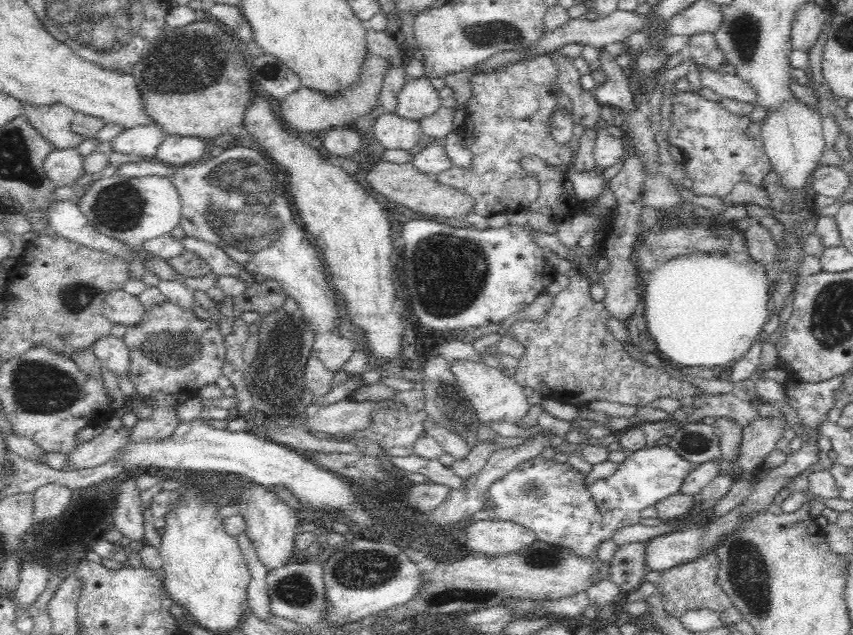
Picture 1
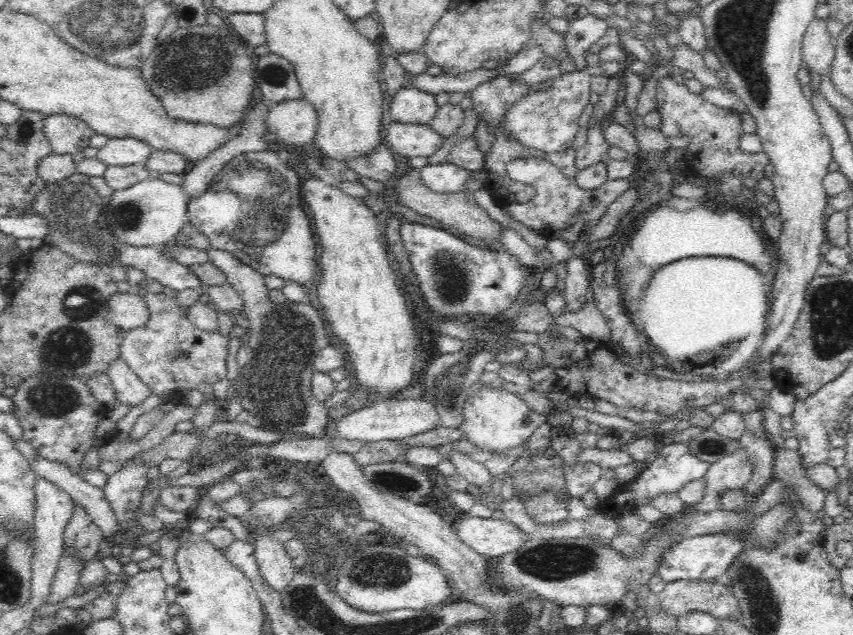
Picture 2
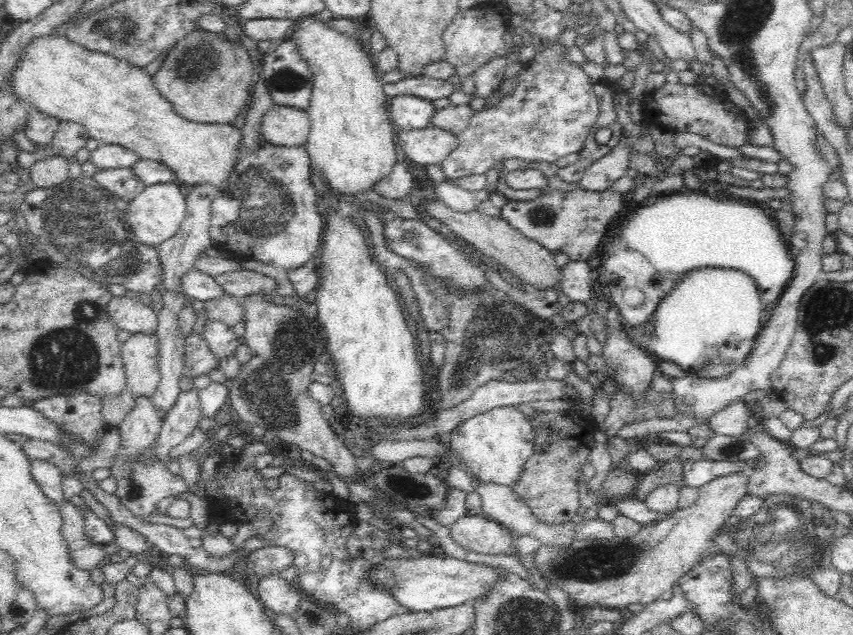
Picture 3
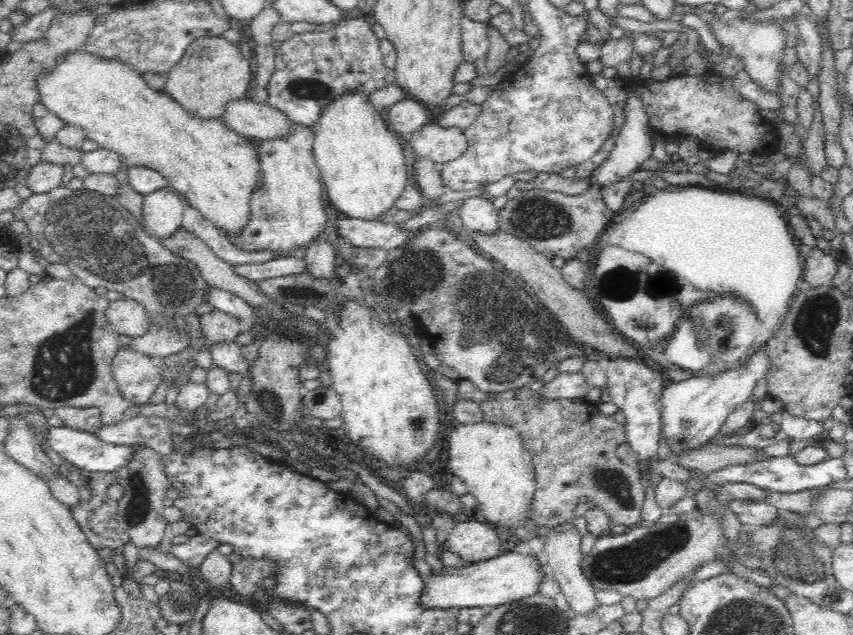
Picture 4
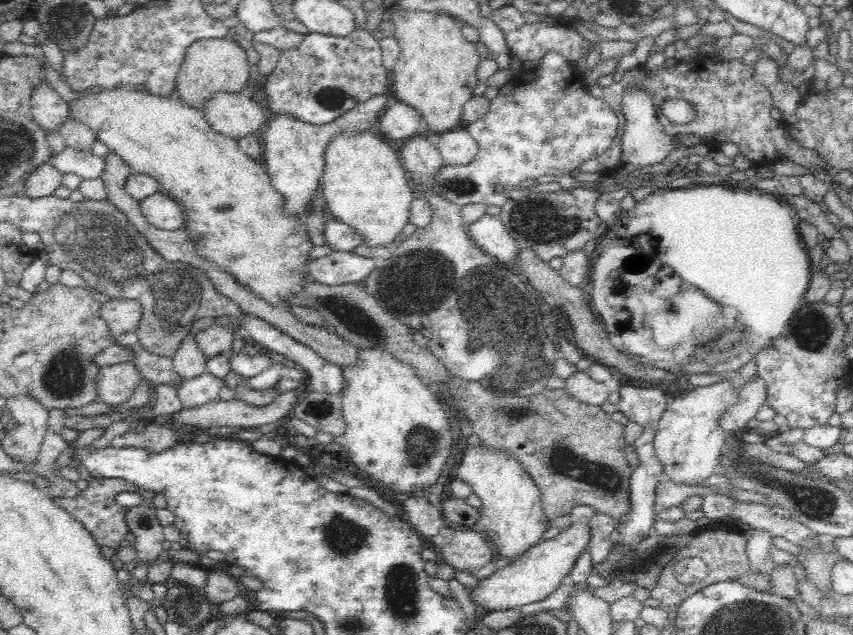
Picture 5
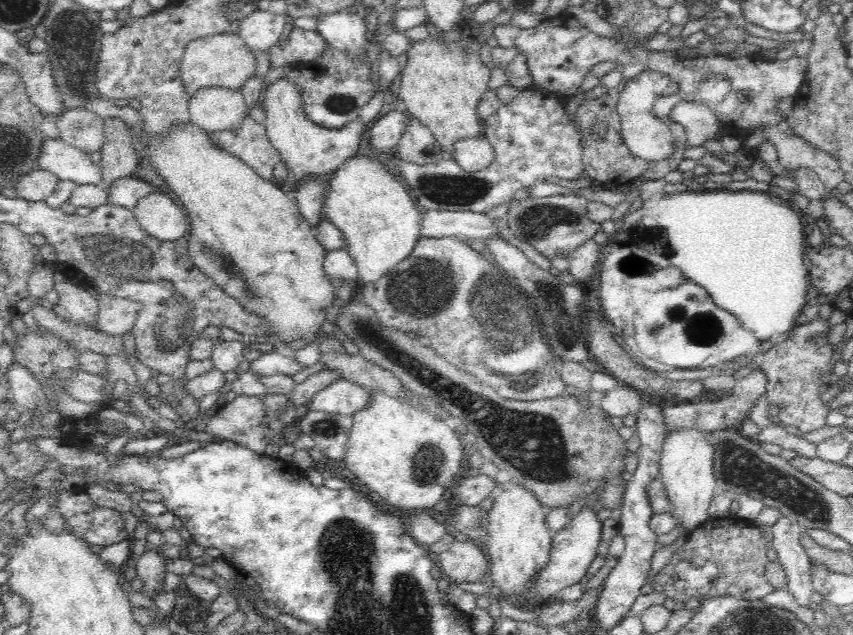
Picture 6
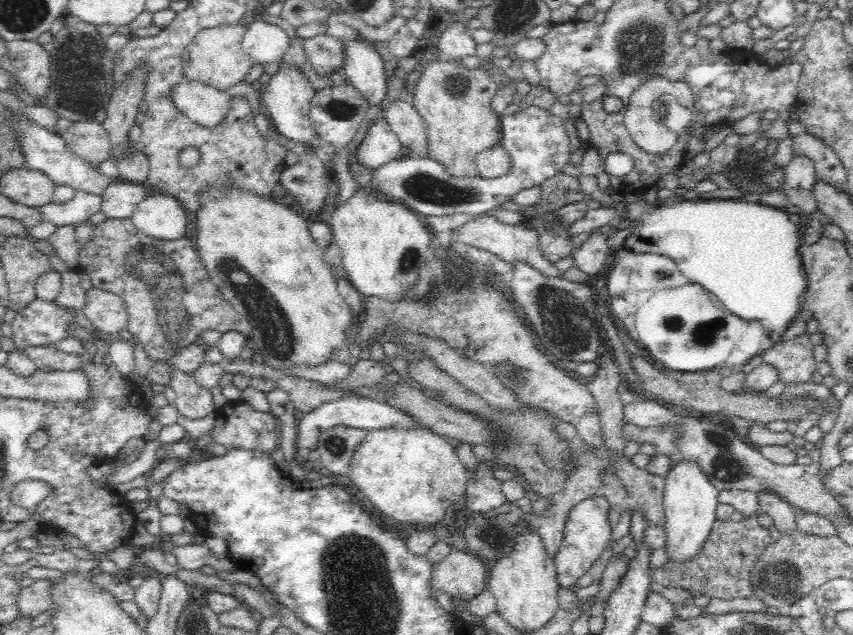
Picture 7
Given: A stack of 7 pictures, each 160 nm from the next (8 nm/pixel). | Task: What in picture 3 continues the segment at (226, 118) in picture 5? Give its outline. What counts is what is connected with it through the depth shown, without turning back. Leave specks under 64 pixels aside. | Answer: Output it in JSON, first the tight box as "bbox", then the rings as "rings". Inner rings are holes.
{"bbox":[260,105,310,146],"rings":[[[272,105],[260,122],[264,143],[276,146],[303,146],[310,132],[307,110],[292,105]]]}

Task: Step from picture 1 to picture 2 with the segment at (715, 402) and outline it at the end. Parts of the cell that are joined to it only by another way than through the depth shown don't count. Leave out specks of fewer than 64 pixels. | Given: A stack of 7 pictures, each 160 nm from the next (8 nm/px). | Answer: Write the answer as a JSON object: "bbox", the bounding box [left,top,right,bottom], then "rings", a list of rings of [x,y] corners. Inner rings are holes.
{"bbox":[739,430,773,495],"rings":[[[744,430],[739,439],[740,445],[748,450],[752,461],[750,480],[741,488],[746,494],[755,495],[772,476],[773,451],[769,440],[753,434],[751,430]]]}

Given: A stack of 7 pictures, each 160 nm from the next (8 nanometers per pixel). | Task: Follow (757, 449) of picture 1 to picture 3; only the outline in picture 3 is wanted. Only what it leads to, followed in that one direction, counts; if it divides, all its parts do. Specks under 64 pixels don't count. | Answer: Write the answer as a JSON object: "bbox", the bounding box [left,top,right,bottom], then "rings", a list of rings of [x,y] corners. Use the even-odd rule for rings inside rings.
{"bbox":[522,471,749,610],"rings":[[[744,471],[713,477],[697,488],[699,497],[692,506],[676,509],[668,518],[644,525],[632,538],[614,536],[608,540],[572,539],[567,547],[550,547],[540,543],[540,546],[536,547],[536,552],[530,554],[527,560],[522,559],[522,562],[528,569],[533,567],[537,570],[548,585],[563,590],[576,609],[598,606],[622,610],[629,604],[650,604],[660,598],[665,591],[670,591],[680,580],[680,576],[684,576],[702,556],[722,551],[713,544],[712,537],[719,531],[720,525],[733,515],[737,502],[746,496],[748,478],[749,475]]]}

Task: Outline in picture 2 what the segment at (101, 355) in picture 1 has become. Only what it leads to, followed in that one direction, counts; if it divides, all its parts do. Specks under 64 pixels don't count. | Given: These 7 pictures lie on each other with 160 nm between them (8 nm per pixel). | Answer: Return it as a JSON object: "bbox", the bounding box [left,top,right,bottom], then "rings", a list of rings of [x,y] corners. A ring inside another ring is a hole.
{"bbox":[105,356,152,408],"rings":[[[121,356],[108,364],[105,374],[112,382],[117,400],[129,408],[142,404],[148,396],[152,395]]]}

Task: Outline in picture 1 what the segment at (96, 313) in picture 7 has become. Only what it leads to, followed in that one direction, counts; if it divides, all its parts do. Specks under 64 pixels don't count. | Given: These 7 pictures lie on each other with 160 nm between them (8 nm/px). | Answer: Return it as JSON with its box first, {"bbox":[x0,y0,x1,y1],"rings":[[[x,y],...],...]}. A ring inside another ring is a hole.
{"bbox":[102,289,144,328],"rings":[[[118,289],[106,296],[102,304],[102,313],[112,324],[120,324],[128,328],[140,322],[144,316],[144,308],[137,297]]]}

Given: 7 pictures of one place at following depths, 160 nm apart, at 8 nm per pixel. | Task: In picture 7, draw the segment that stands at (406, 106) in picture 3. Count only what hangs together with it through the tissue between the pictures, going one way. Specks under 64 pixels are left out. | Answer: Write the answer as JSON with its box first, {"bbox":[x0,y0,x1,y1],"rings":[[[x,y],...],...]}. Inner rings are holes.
{"bbox":[355,115,404,170],"rings":[[[381,115],[367,129],[364,139],[356,152],[355,163],[374,170],[389,160],[404,155],[399,138]]]}

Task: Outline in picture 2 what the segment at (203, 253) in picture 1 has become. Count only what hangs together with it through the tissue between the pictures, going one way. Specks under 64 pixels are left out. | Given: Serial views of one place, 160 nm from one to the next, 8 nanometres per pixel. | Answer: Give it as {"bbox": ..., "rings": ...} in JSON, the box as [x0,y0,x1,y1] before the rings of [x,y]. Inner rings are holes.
{"bbox":[205,248,330,438],"rings":[[[208,248],[205,253],[209,261],[224,274],[227,282],[241,297],[243,311],[247,317],[244,326],[248,330],[248,346],[253,351],[254,357],[249,364],[240,369],[241,373],[232,383],[232,392],[238,394],[241,406],[250,411],[252,416],[260,421],[260,426],[266,430],[278,430],[304,438],[328,438],[325,434],[328,428],[328,407],[311,391],[311,379],[315,372],[314,358],[324,345],[330,344],[330,334],[326,330],[320,312],[303,302],[295,305],[287,302],[284,306],[270,303],[269,290],[265,286],[264,276],[259,272],[246,266],[228,251]]]}

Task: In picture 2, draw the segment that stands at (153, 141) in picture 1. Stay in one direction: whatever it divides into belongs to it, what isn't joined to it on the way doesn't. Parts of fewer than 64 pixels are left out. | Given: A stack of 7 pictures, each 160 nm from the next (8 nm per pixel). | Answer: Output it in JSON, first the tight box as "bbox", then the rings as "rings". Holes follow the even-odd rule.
{"bbox":[96,136,152,166],"rings":[[[127,136],[108,139],[96,157],[108,166],[124,166],[144,163],[152,151],[146,141]]]}

